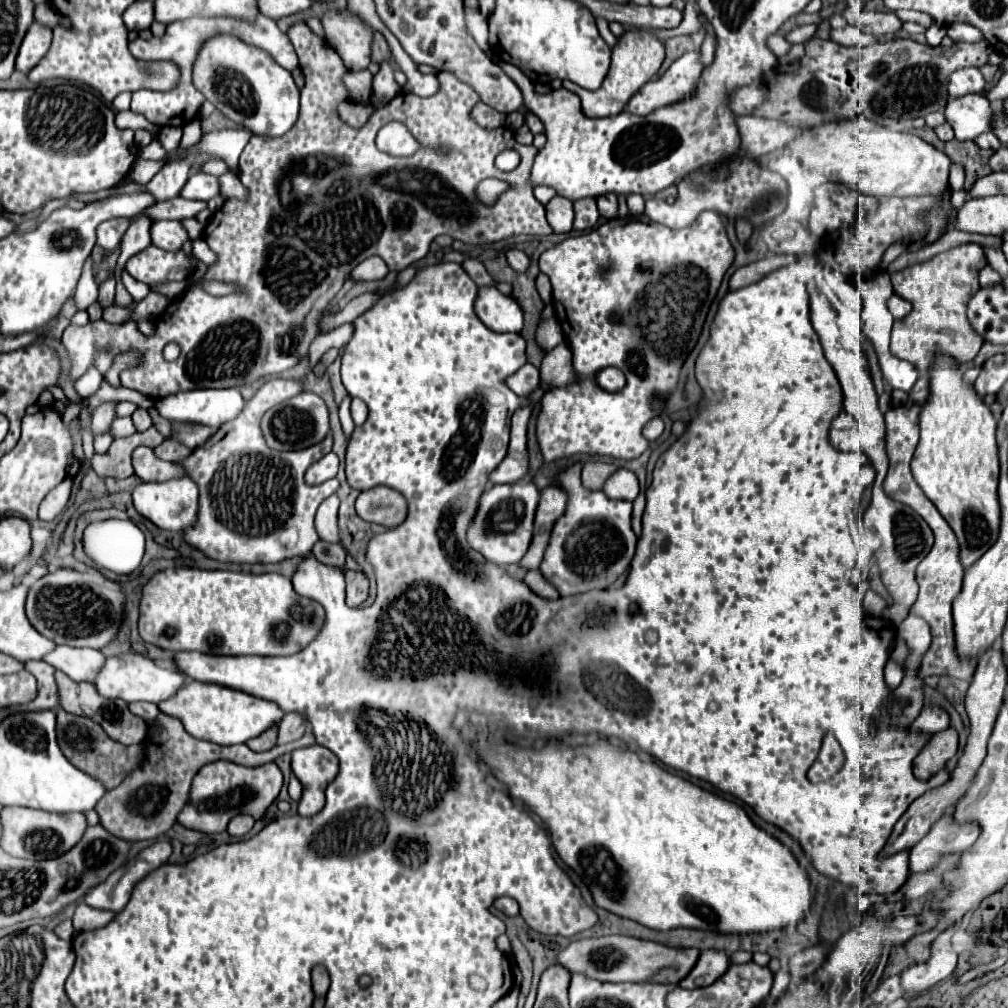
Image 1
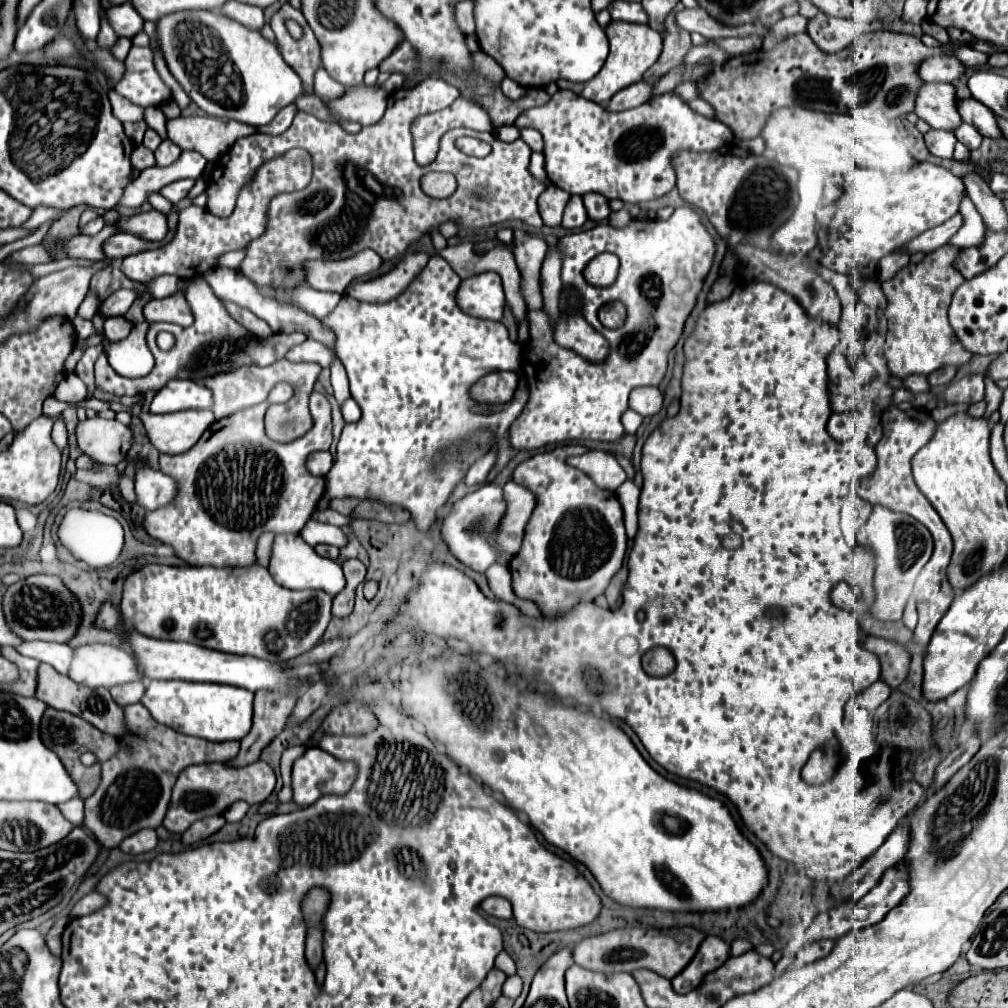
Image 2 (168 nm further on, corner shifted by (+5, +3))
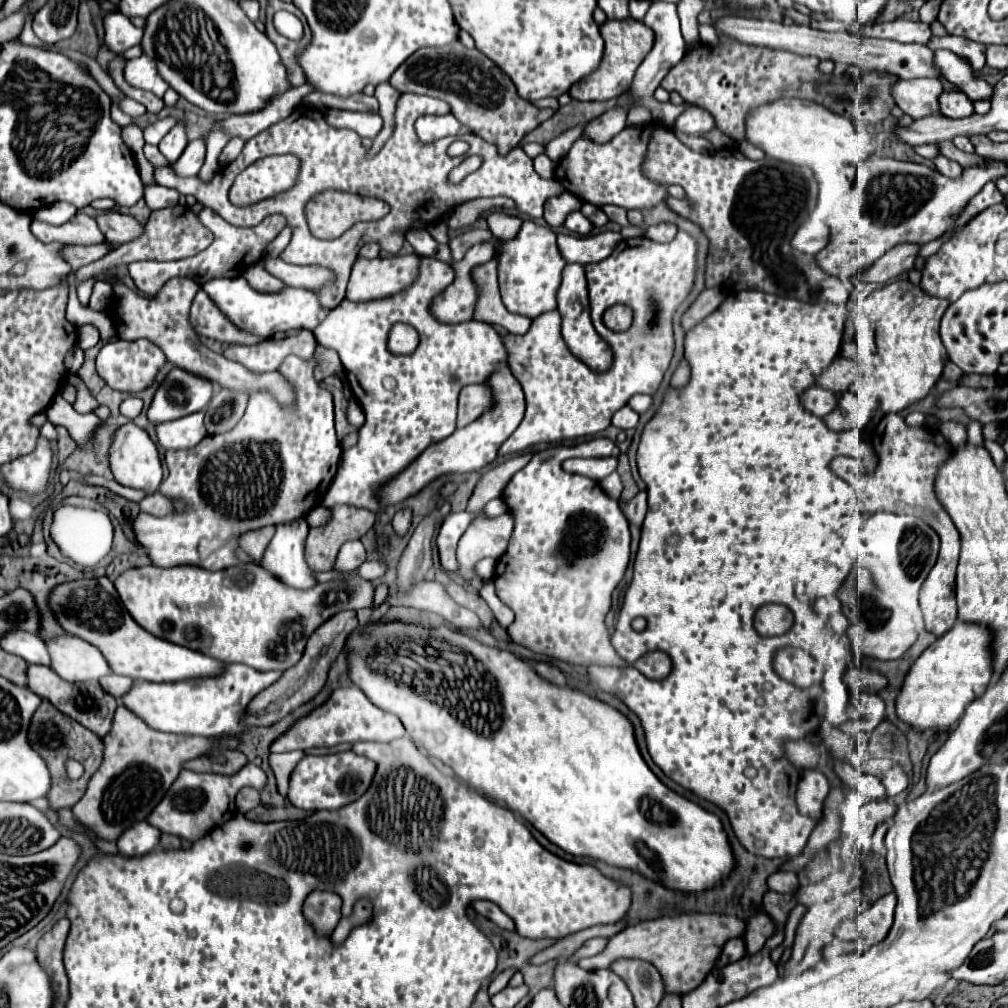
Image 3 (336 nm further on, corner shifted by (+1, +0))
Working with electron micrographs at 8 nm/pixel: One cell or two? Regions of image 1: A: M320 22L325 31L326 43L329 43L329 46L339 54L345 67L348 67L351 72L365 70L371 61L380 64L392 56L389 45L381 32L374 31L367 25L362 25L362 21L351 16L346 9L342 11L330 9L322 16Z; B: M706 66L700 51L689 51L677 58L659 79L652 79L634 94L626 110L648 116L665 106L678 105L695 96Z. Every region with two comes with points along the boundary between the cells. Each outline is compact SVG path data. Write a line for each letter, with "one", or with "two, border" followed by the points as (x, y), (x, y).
A: two, border (374, 31), (369, 45), (369, 56), (372, 60)
B: one

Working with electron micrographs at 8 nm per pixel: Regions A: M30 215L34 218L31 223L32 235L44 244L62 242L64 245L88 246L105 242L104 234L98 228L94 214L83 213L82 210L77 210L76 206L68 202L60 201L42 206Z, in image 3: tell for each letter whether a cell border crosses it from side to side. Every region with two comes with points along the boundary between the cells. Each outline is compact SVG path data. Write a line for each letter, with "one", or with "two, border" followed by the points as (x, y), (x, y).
A: two, border (78, 210), (71, 218), (57, 225), (34, 218)

